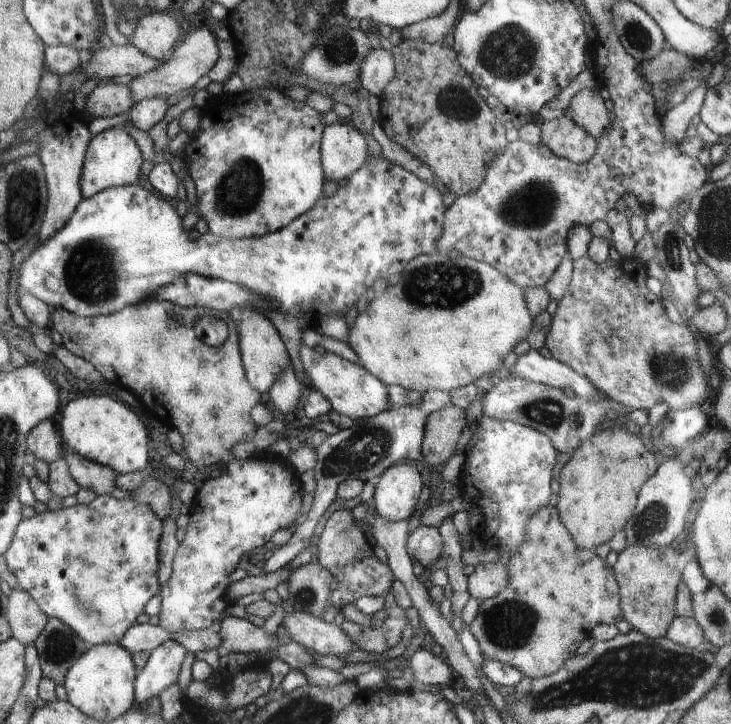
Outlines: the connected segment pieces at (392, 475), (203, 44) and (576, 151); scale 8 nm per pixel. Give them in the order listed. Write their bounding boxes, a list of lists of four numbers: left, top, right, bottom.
[[372,462,422,521],[128,26,220,104],[541,113,596,164]]

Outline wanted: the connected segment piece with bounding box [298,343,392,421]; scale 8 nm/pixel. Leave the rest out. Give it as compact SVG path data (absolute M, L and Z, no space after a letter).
M304 343L298 350L300 350L299 356L302 368L310 376L310 388L321 392L331 404L331 408L336 410L338 414L344 414L344 416L356 421L380 415L380 412L391 408L391 400L388 400L390 389L383 381L378 380L376 376L372 376L368 369L359 364L354 364L354 362L348 362L348 360L344 360L341 356L332 354L332 352L320 354L315 348L308 347Z

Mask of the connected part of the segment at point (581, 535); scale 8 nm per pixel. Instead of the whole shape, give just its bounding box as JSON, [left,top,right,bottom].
[555,425,658,551]

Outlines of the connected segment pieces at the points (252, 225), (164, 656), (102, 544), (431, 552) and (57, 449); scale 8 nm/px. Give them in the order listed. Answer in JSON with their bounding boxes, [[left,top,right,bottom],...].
[[182,88,326,239],[136,640,186,706],[5,495,162,646],[408,526,442,569],[28,420,64,462]]

